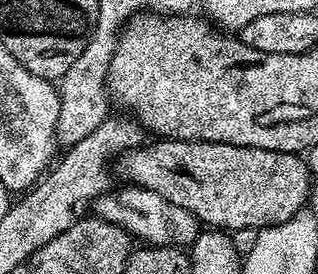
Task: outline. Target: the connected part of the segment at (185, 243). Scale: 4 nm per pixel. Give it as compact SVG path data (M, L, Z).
M131 186L119 190L102 194L93 204L93 210L98 217L105 219L109 224L117 224L126 234L130 234L132 239L140 243L152 246L174 246L176 248L190 247L192 242L197 240L201 232L201 223L193 212L181 208L175 204L169 204L157 192L142 190L140 186Z

